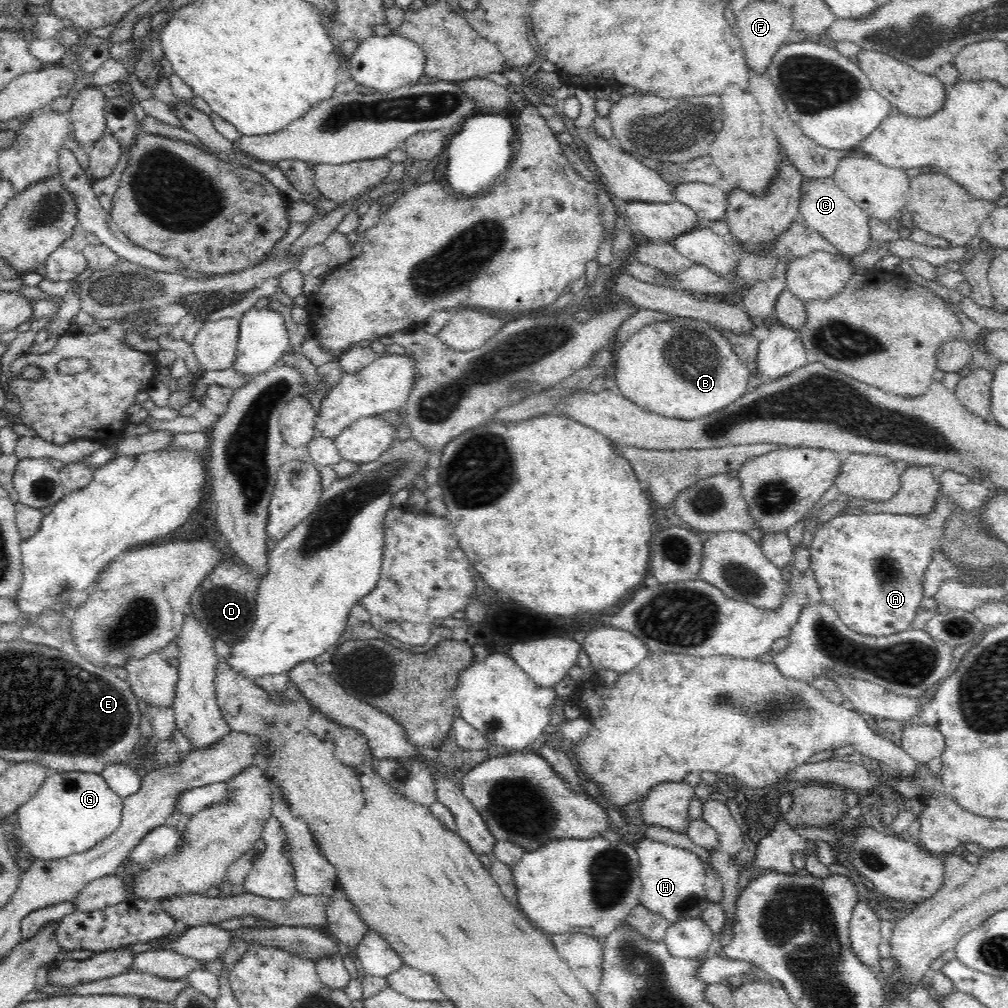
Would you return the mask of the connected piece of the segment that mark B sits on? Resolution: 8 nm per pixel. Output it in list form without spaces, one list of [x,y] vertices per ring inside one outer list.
[[[674,316],[636,332],[619,348],[615,368],[621,396],[647,412],[682,420],[728,408],[748,392],[751,376],[721,331],[703,320]]]

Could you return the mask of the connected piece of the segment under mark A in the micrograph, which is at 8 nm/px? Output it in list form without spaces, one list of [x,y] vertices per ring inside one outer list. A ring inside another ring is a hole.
[[[945,470],[939,477],[940,490],[937,508],[926,516],[885,513],[862,513],[836,516],[820,524],[809,548],[811,569],[816,575],[822,600],[834,607],[844,624],[861,635],[888,636],[911,628],[912,621],[924,598],[924,574],[932,562],[935,542],[945,532],[947,518],[956,510],[978,511],[994,496],[994,486],[985,482],[974,483],[970,477],[953,470]]]

